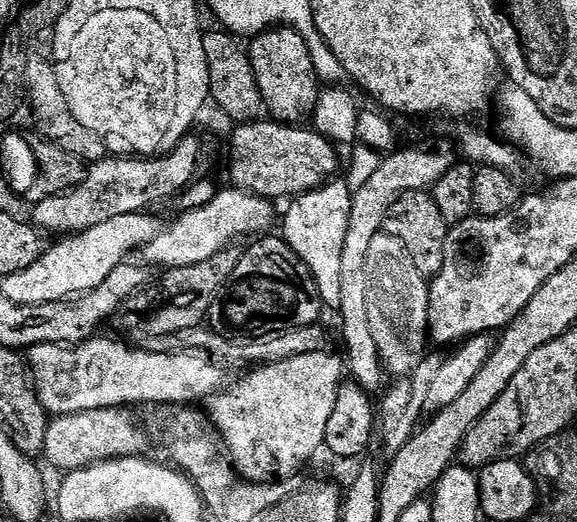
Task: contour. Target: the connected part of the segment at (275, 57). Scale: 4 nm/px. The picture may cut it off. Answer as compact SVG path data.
M277 24L259 31L251 42L252 47L249 45L246 53L252 62L252 71L264 101L265 111L278 122L303 123L303 118L313 113L322 93L322 86L316 77L316 69L304 38L292 26Z

